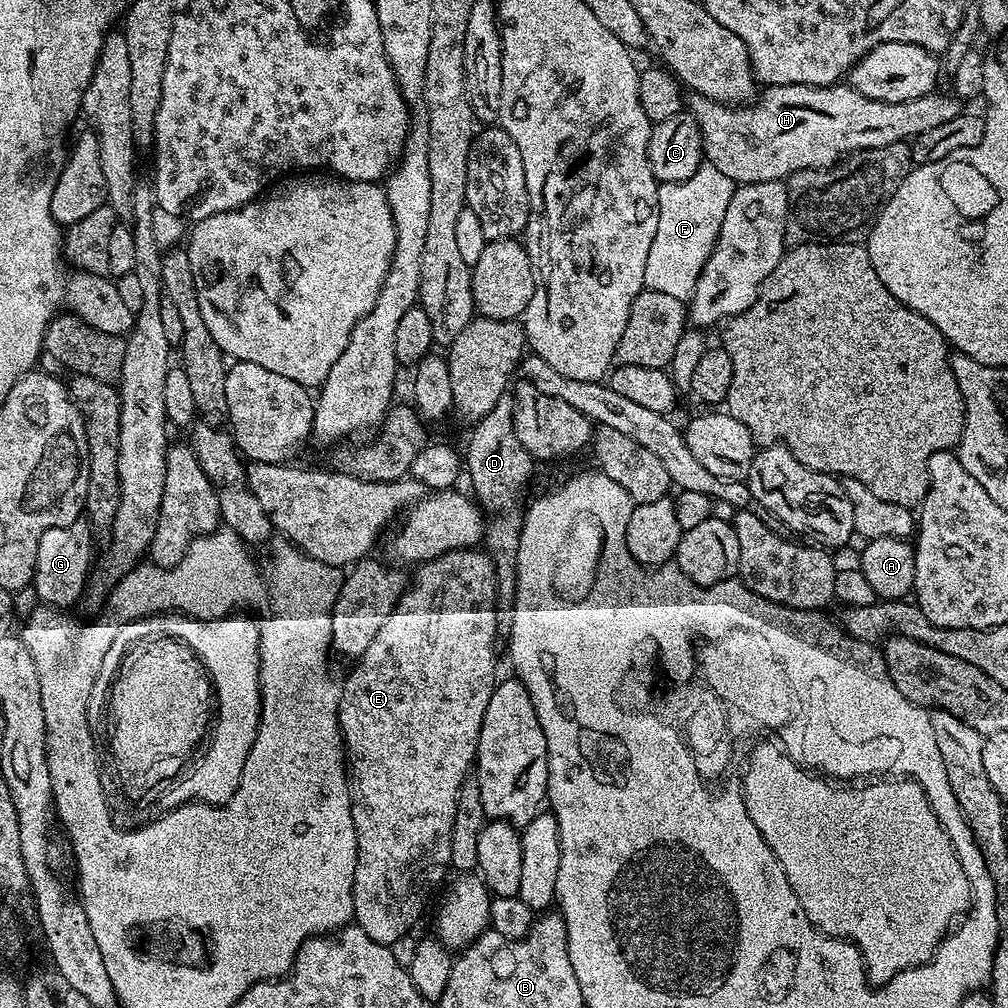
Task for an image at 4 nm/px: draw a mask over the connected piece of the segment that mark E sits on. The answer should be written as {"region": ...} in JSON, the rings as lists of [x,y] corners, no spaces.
{"region":[[[475,547],[460,548],[444,556],[421,563],[415,569],[416,577],[411,577],[404,595],[396,604],[396,609],[386,618],[382,630],[374,634],[374,642],[355,661],[352,673],[343,677],[340,690],[340,734],[344,741],[346,767],[350,773],[352,789],[352,817],[354,834],[358,846],[358,858],[354,866],[354,886],[352,887],[352,914],[355,927],[361,928],[374,942],[396,946],[396,943],[416,924],[416,919],[424,912],[428,895],[445,883],[444,875],[450,872],[450,834],[454,830],[454,806],[458,802],[458,790],[464,780],[469,779],[476,762],[476,747],[482,730],[482,718],[486,706],[496,689],[496,568],[487,551]]]}

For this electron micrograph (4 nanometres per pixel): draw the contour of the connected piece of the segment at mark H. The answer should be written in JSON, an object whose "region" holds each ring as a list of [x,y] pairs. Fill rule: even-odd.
{"region":[[[837,82],[827,88],[811,88],[805,84],[773,84],[765,87],[750,106],[733,106],[728,102],[711,100],[695,94],[687,97],[687,111],[700,127],[704,147],[704,160],[712,164],[726,178],[737,185],[771,180],[787,181],[788,177],[804,168],[830,168],[841,158],[861,152],[864,148],[890,146],[899,140],[908,142],[934,126],[943,126],[950,118],[961,115],[961,101],[955,95],[943,96],[940,90],[930,92],[922,98],[910,98],[906,102],[878,102],[866,98],[847,83]]]}

